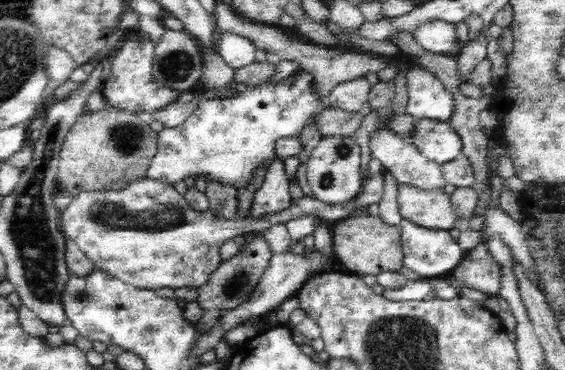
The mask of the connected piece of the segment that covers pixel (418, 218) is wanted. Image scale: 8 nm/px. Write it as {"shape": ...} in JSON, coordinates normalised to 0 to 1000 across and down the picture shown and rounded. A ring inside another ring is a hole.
{"shape":[[[703,500],[703,559],[710,586],[756,619],[786,619],[795,627],[812,592],[802,570],[798,527],[786,511],[740,511],[731,500]]]}

